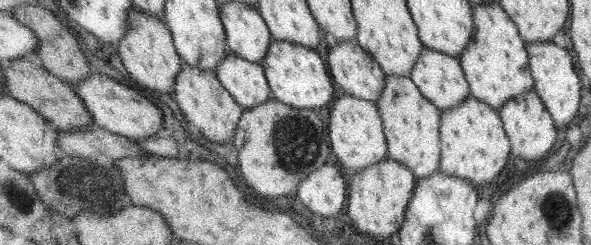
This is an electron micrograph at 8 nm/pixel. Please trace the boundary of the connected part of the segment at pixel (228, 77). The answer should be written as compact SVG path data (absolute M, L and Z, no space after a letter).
M230 50L214 72L231 96L246 109L267 103L272 97L263 66L237 56Z

